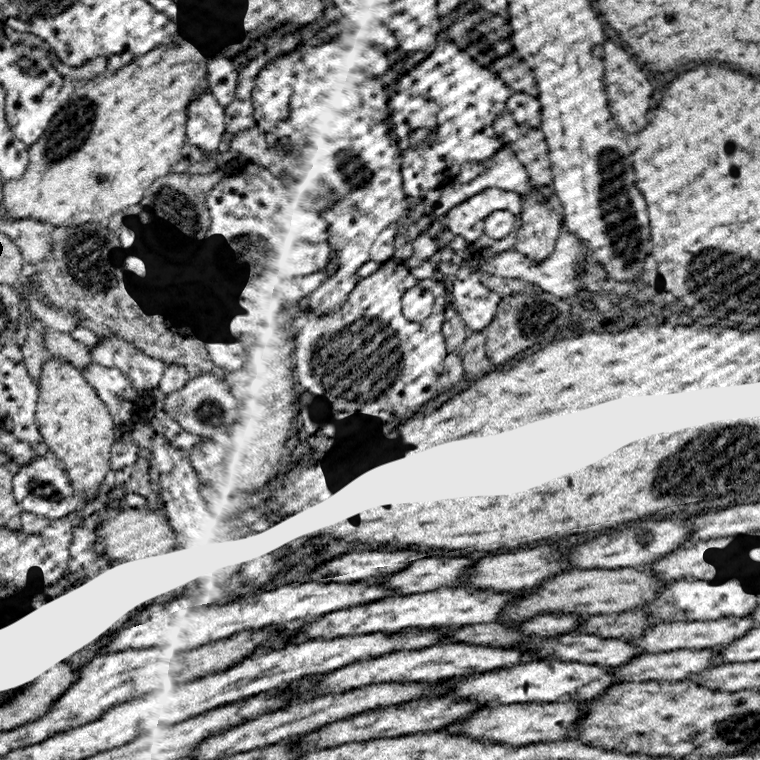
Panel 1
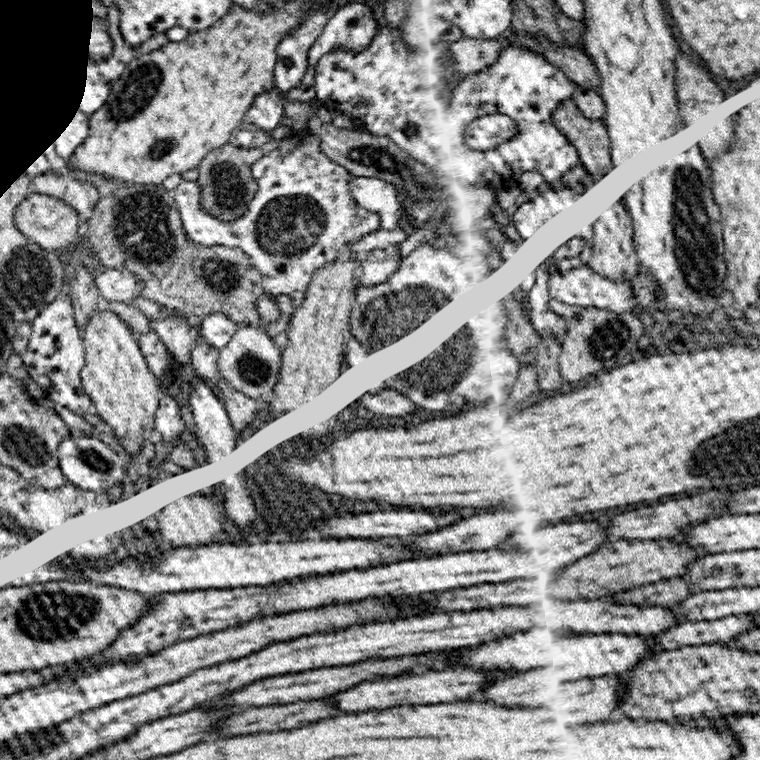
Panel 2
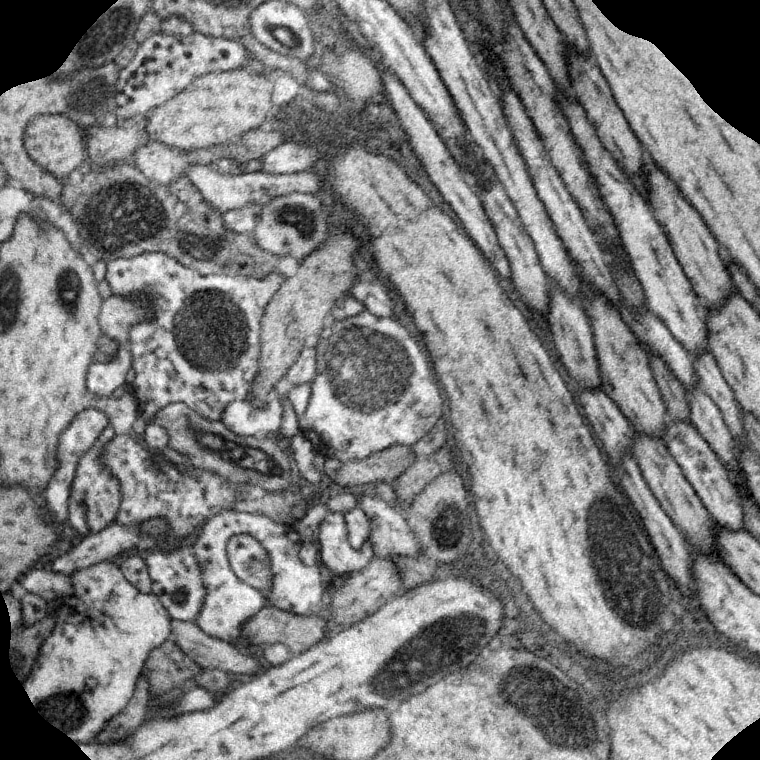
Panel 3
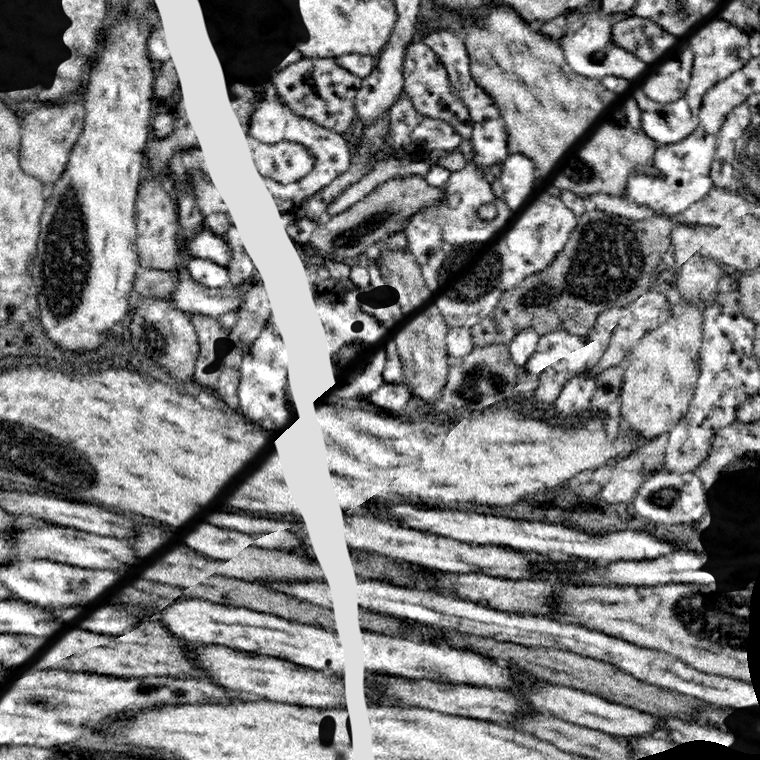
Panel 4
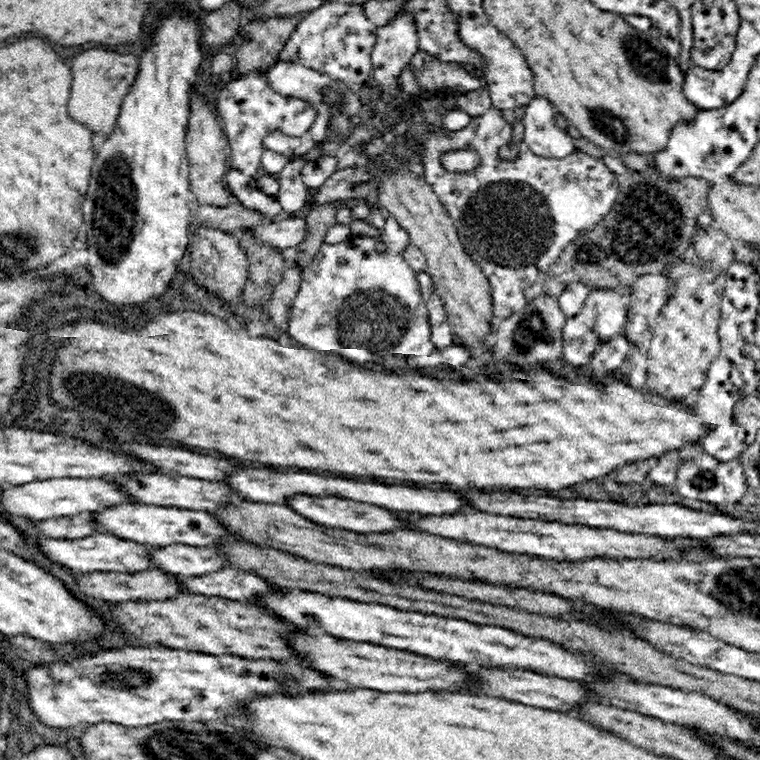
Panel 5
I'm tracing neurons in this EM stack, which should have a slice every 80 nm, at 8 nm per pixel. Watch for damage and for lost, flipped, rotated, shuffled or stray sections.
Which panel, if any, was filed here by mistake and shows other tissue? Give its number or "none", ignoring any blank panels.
none

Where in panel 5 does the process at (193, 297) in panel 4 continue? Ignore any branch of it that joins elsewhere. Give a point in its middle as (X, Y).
(288, 231)

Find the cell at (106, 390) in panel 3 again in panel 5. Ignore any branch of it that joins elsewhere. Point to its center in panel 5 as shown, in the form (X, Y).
(548, 142)

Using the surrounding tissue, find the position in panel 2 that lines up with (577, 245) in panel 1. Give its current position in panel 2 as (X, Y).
(651, 265)

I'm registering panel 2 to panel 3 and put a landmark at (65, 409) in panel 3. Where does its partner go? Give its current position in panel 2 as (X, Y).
(266, 70)

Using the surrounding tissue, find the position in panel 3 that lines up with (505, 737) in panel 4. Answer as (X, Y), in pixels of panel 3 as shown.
(590, 21)

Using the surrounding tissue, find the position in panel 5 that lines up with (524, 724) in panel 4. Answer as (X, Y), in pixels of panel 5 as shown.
(553, 702)

